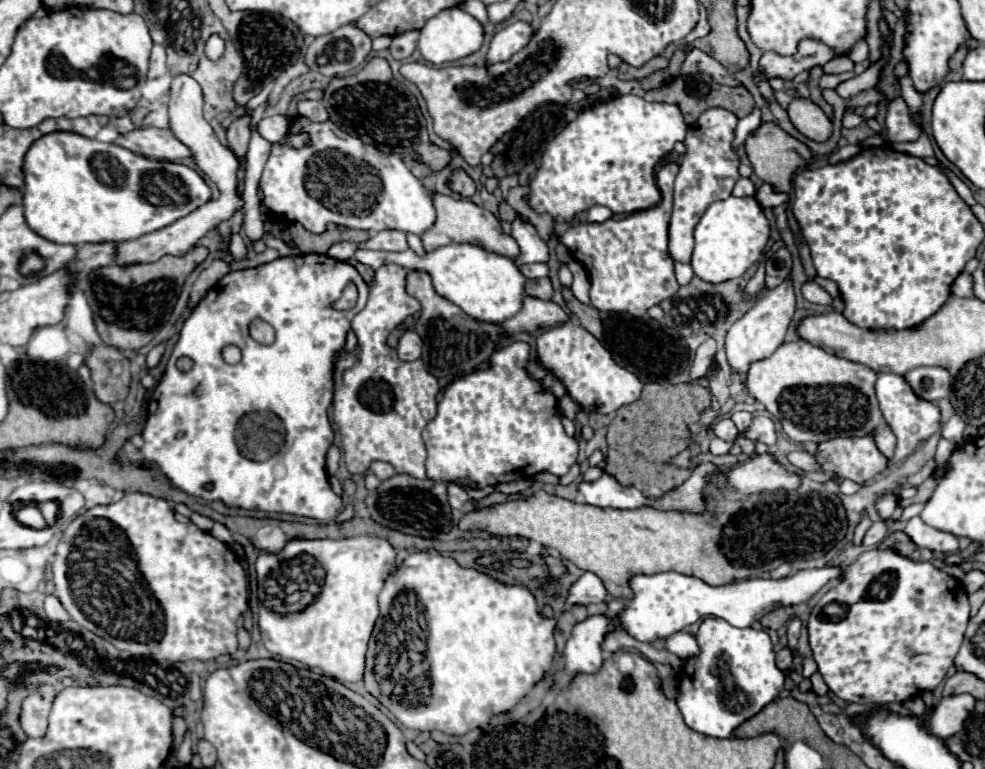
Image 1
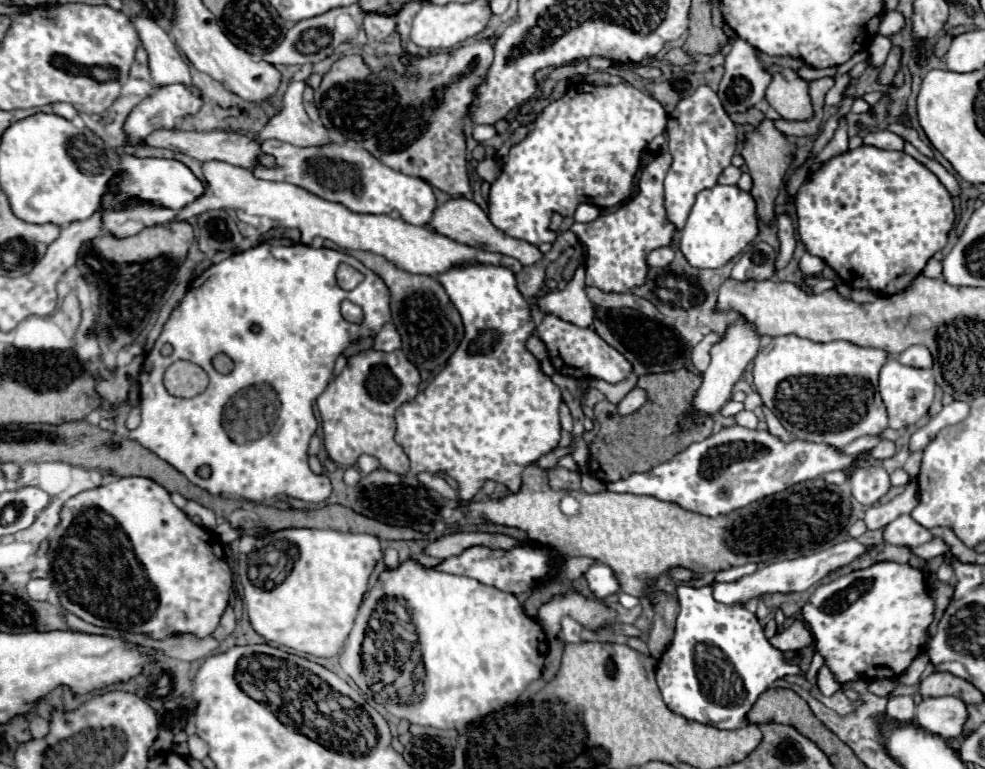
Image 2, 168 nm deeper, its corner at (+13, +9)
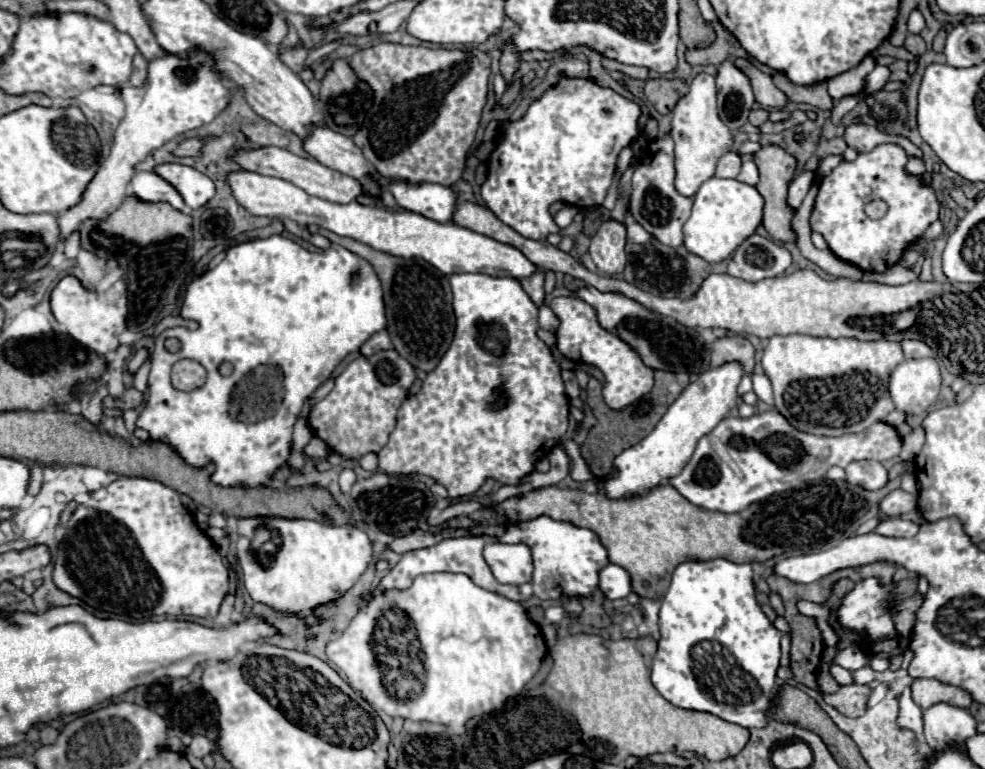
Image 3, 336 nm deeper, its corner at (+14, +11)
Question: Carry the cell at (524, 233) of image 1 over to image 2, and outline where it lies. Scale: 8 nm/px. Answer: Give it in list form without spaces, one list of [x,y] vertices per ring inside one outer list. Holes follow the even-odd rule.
[[[588,82],[570,86],[570,90],[562,98],[550,102],[538,114],[534,130],[528,132],[522,142],[510,148],[500,176],[490,186],[488,216],[492,224],[512,238],[520,238],[538,246],[542,242],[556,240],[556,232],[548,228],[554,212],[572,216],[576,206],[582,202],[594,204],[598,208],[610,208],[624,202],[632,194],[634,174],[640,166],[640,154],[644,146],[654,136],[664,132],[666,122],[668,116],[662,104],[656,102],[652,96],[636,90],[634,86],[594,86]]]

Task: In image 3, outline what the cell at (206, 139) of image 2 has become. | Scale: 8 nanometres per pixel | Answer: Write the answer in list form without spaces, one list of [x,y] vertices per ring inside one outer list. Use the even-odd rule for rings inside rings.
[[[277,146],[239,148],[235,152],[233,160],[243,170],[251,170],[251,172],[257,172],[257,174],[267,174],[267,176],[277,176],[277,178],[289,180],[295,186],[303,188],[305,192],[309,192],[313,196],[319,196],[319,198],[325,198],[325,200],[331,200],[331,202],[347,204],[347,202],[353,202],[361,194],[361,182],[359,180],[355,180],[351,176],[345,176],[345,174],[341,174],[337,170],[331,170],[331,168],[319,164],[313,158],[301,158],[301,156],[295,156],[289,150],[283,150],[283,148],[277,148]]]

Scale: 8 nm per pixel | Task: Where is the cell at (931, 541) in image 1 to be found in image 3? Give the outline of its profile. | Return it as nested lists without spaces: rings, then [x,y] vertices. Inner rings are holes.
[[[893,518],[893,520],[879,522],[875,532],[881,536],[905,536],[905,538],[909,538],[909,536],[915,536],[919,532],[919,526],[915,522],[909,522],[903,518]]]

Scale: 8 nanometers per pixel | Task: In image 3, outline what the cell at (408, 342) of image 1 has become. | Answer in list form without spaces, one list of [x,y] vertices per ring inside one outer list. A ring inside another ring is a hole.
[[[381,330],[381,332],[373,334],[373,336],[361,346],[361,354],[369,358],[371,354],[375,354],[375,352],[379,352],[379,350],[389,350],[389,348],[393,348],[391,338],[389,338],[387,330]]]

